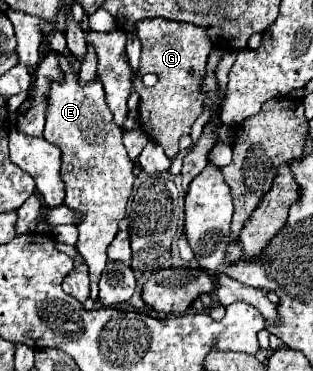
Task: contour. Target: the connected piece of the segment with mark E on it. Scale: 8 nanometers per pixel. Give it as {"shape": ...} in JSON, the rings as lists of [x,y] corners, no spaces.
{"shape":[[[61,55],[59,57],[61,69],[65,73],[63,83],[51,83],[49,91],[49,111],[47,111],[47,125],[45,125],[45,139],[53,145],[57,145],[63,153],[63,163],[61,163],[61,181],[65,183],[65,199],[63,203],[81,213],[81,223],[77,223],[79,239],[77,239],[77,251],[83,257],[83,261],[89,267],[89,279],[91,279],[91,299],[97,299],[97,283],[101,277],[101,271],[107,265],[107,245],[115,239],[119,231],[119,223],[125,217],[125,203],[131,195],[133,187],[133,161],[129,161],[125,153],[125,145],[121,141],[123,131],[115,125],[113,115],[105,103],[105,93],[101,81],[93,81],[85,87],[77,85],[77,75],[73,73],[73,65]]]}

